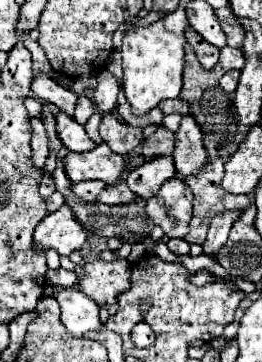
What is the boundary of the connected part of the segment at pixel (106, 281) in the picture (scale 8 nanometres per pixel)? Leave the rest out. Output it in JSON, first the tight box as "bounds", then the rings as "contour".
{"bounds":[77,259,131,315],"contour":[[[125,259],[119,261],[87,261],[81,267],[81,275],[77,281],[79,291],[87,293],[95,299],[99,307],[105,307],[111,315],[117,313],[117,299],[131,287],[129,281],[131,265]]]}

